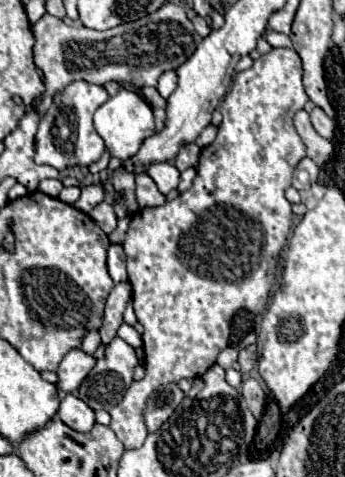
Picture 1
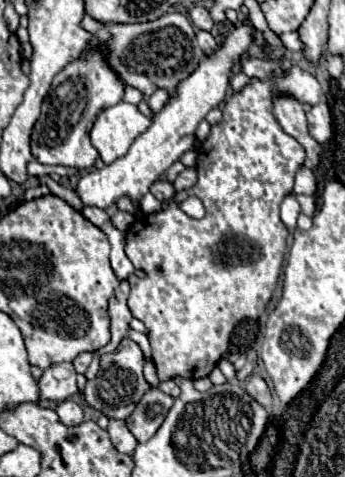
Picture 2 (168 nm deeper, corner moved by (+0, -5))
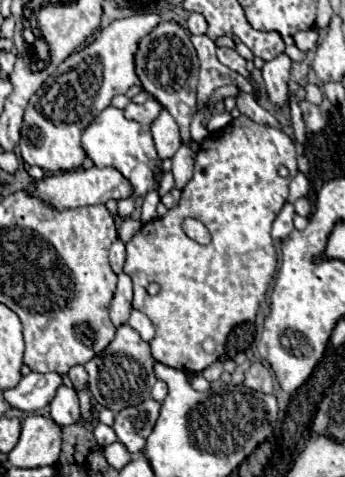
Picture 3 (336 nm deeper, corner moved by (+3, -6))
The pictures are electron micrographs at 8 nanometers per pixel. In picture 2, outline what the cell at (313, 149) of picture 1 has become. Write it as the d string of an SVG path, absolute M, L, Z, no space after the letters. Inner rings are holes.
M277 98L275 100L275 116L277 122L281 124L281 128L293 136L307 152L305 158L305 166L307 168L315 168L319 164L321 158L321 144L309 134L309 126L307 126L307 116L303 106L295 100L295 98Z

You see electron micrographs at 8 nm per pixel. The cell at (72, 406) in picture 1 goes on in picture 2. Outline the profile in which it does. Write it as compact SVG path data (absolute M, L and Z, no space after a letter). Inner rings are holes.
M71 400L61 402L57 406L57 414L59 414L59 418L61 418L61 422L65 426L77 426L77 424L83 422L83 410L81 410L81 406L71 402Z

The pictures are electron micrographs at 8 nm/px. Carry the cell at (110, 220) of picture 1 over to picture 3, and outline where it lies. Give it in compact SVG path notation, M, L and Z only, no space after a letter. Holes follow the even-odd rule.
M106 107L82 133L82 147L86 155L94 161L96 167L114 167L118 169L132 185L132 195L128 199L118 199L118 215L130 217L136 209L136 201L146 193L156 189L156 171L168 173L171 171L171 159L159 160L150 125L142 125L138 121L124 119L124 113L116 107Z

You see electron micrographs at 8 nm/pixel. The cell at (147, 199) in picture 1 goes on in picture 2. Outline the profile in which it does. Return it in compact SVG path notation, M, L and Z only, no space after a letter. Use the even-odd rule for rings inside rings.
M157 180L157 182L153 182L153 186L151 186L151 190L149 190L157 200L169 200L173 194L175 194L175 188L173 188L173 184L171 182L167 182L167 180Z

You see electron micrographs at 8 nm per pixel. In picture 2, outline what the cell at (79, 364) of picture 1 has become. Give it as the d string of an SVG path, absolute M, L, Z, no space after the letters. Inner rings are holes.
M61 362L55 366L49 366L41 380L41 400L53 400L53 402L63 402L79 392L77 388L77 372L73 368L73 362Z

